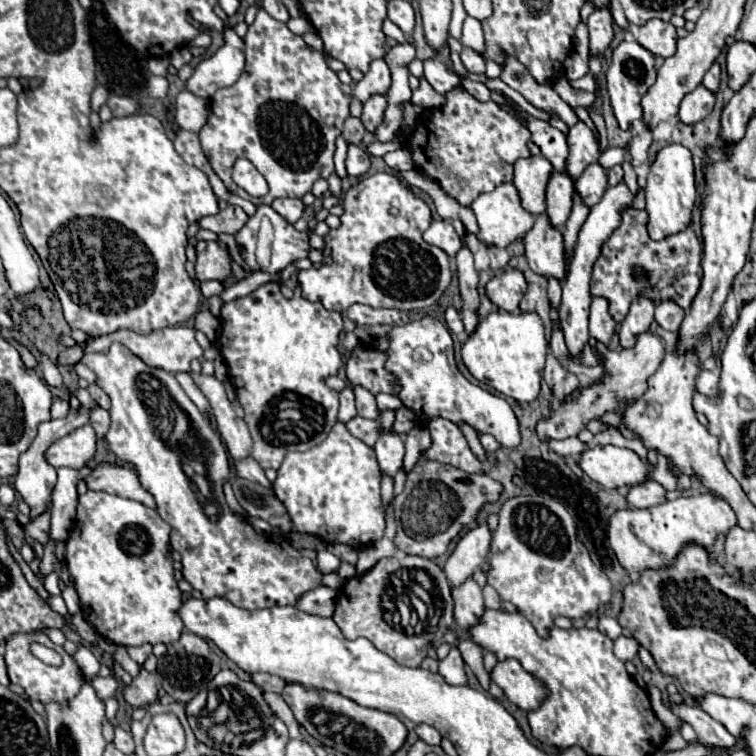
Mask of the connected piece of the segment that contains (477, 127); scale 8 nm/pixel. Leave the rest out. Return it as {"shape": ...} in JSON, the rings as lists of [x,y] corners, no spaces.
{"shape":[[[461,86],[449,90],[445,104],[427,110],[423,120],[425,124],[417,124],[405,140],[405,148],[411,152],[415,168],[435,180],[461,206],[469,206],[479,194],[511,182],[515,160],[531,156],[527,126],[493,100],[481,102]]]}

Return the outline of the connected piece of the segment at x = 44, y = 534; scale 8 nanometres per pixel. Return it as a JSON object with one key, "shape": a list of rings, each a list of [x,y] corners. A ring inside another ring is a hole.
{"shape":[[[45,512],[43,516],[39,516],[39,518],[35,518],[33,522],[29,522],[29,524],[25,526],[25,532],[27,532],[33,540],[37,540],[37,542],[41,542],[41,544],[45,546],[45,542],[49,542],[49,512]]]}

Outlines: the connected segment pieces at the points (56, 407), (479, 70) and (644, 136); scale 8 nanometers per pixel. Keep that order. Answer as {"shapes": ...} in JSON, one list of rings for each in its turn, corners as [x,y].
{"shapes":[[[[63,398],[53,400],[51,418],[63,418],[63,416],[67,416],[67,412],[69,412],[69,402],[67,400],[63,400]]],[[[463,48],[461,50],[461,60],[465,64],[465,68],[471,72],[471,74],[483,74],[485,72],[485,58],[473,50],[473,48]]],[[[647,128],[629,142],[629,158],[631,158],[633,168],[637,168],[639,164],[643,164],[647,160],[649,144],[651,144],[651,130],[647,130]]]]}

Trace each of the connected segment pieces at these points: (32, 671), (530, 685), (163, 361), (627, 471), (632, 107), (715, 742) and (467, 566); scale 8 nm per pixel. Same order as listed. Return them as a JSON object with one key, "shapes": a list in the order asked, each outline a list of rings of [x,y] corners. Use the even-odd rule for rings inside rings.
{"shapes":[[[[13,634],[9,640],[7,640],[7,652],[5,652],[5,664],[7,664],[7,672],[9,672],[9,680],[11,684],[19,684],[27,696],[39,700],[41,704],[47,704],[51,700],[57,700],[57,702],[65,702],[69,698],[73,698],[79,688],[81,688],[81,676],[79,676],[79,666],[75,664],[75,660],[61,648],[61,646],[55,646],[45,634]],[[31,642],[39,642],[47,648],[53,648],[55,652],[61,654],[63,658],[63,664],[61,666],[49,666],[45,662],[41,662],[39,658],[35,658],[31,654]]],[[[513,658],[497,662],[491,670],[491,680],[505,692],[509,702],[525,712],[537,708],[547,696],[545,686],[529,672],[525,672],[523,666]]],[[[171,326],[171,328],[163,328],[163,330],[155,330],[149,336],[139,336],[131,330],[117,330],[113,334],[101,336],[101,338],[93,338],[87,346],[85,352],[87,354],[95,354],[101,352],[105,354],[105,350],[109,350],[109,346],[113,342],[121,342],[125,348],[129,348],[133,354],[137,354],[147,366],[153,368],[163,368],[167,372],[191,372],[191,360],[193,358],[201,358],[203,356],[203,348],[197,344],[195,340],[195,330],[191,326]]],[[[591,446],[579,454],[579,468],[605,488],[635,486],[647,478],[649,466],[627,448]]],[[[623,40],[613,50],[611,66],[607,70],[607,92],[611,96],[613,112],[623,130],[627,130],[633,120],[641,120],[643,116],[639,102],[641,102],[641,96],[647,92],[647,88],[655,82],[655,62],[657,62],[657,56],[649,54],[649,50],[645,50],[639,42],[633,42],[633,40]]],[[[671,704],[669,710],[683,722],[691,724],[693,730],[697,732],[697,738],[707,744],[707,746],[715,746],[715,748],[729,748],[733,746],[737,740],[725,730],[725,726],[721,726],[719,722],[715,722],[707,712],[703,712],[699,706],[689,706],[689,704]]],[[[487,522],[479,524],[477,528],[469,530],[465,536],[459,538],[453,554],[449,556],[443,568],[449,584],[453,586],[463,584],[475,572],[475,568],[479,568],[485,562],[489,542],[491,542],[491,530]]]]}

